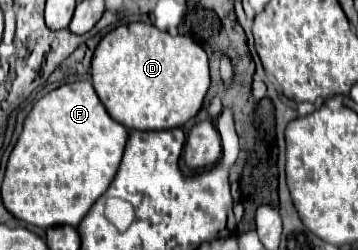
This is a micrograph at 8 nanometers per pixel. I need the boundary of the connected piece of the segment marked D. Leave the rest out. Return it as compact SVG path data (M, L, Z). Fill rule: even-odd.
M147 23L121 25L107 37L103 37L103 41L95 49L91 69L93 69L93 87L103 105L107 107L109 115L113 115L113 119L123 123L125 127L139 131L161 131L183 127L203 107L203 99L211 83L207 53L203 51L201 45L197 45L189 35L159 31L157 27Z

